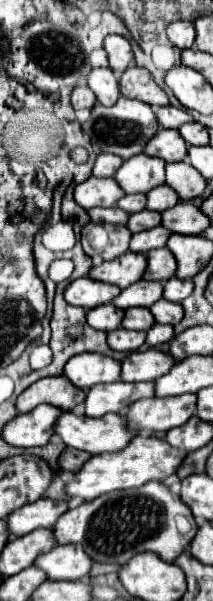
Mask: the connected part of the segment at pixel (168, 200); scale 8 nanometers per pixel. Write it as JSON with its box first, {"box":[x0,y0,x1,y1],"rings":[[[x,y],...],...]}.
{"box":[146,185,180,213],"rings":[[[160,185],[160,187],[154,187],[148,193],[148,205],[146,205],[146,209],[162,213],[164,209],[174,207],[178,201],[180,201],[180,197],[178,197],[178,193],[174,189],[170,189],[168,185]]]}

